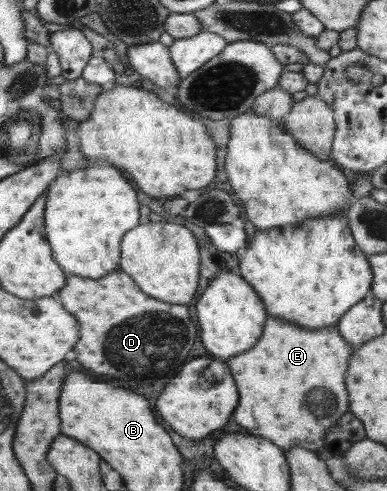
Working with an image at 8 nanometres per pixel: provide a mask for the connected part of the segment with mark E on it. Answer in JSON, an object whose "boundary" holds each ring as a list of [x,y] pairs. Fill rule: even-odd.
{"boundary":[[[270,317],[270,323],[266,323],[266,335],[258,339],[258,347],[234,355],[234,359],[228,361],[227,367],[234,371],[234,379],[238,379],[238,391],[242,391],[242,403],[238,403],[238,411],[234,411],[234,421],[247,429],[247,433],[274,439],[278,447],[306,447],[318,453],[328,427],[348,411],[344,375],[353,349],[338,329],[337,325],[330,325],[310,331],[284,319]],[[308,391],[307,401],[315,399],[311,403],[314,409],[306,409],[308,405],[304,399]],[[333,393],[338,395],[340,407],[337,407]]]}

